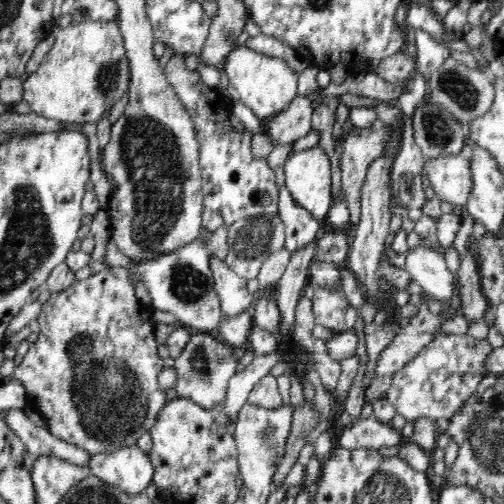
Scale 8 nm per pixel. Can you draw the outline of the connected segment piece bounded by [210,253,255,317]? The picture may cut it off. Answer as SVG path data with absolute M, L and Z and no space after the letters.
M210 253L210 269L213 271L215 290L221 300L222 317L240 314L252 306L255 294L250 294L247 284L238 277L224 261Z

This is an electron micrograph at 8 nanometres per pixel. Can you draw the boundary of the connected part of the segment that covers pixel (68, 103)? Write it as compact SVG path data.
M84 21L67 27L54 28L55 42L36 71L28 74L21 82L23 99L30 104L30 110L37 115L65 124L98 124L106 110L110 110L122 96L128 93L129 62L123 36L117 21Z

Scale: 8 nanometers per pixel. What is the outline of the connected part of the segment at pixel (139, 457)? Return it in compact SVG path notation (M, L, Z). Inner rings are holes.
M122 446L114 452L90 455L87 466L90 474L120 488L126 494L145 493L153 483L154 467L148 452L134 446Z

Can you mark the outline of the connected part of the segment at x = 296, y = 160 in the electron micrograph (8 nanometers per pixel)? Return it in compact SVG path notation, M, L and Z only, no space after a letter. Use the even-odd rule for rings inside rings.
M318 145L309 147L308 150L296 151L288 156L281 169L285 174L284 185L291 191L292 199L315 216L316 221L325 219L329 209L333 206L332 190L330 189L332 186L330 159L326 152Z

